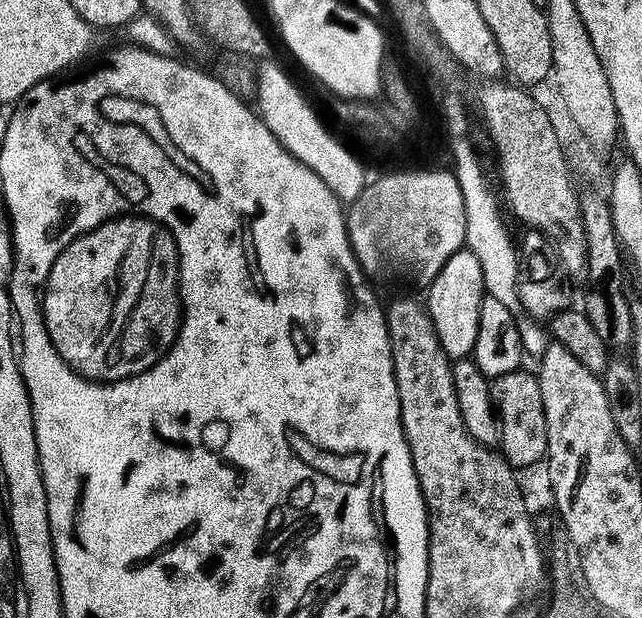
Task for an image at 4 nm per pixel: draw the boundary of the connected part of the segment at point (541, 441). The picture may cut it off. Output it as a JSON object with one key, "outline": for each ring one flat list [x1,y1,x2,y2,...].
{"outline":[[525,370,495,377,490,395,500,422,499,451,513,469,528,468,548,455,548,413,544,410,539,379]]}

